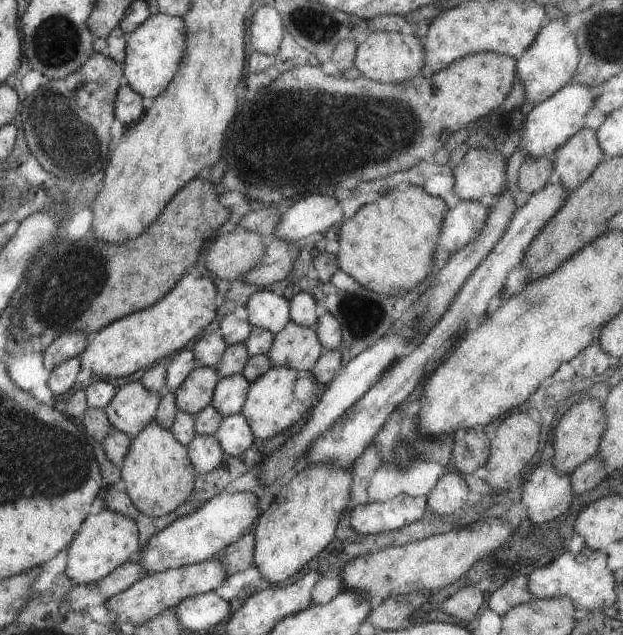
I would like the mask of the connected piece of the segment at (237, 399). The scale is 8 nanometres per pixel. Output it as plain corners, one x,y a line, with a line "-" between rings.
240,374
221,377
212,393
211,405
223,418
238,414
243,407
249,383

